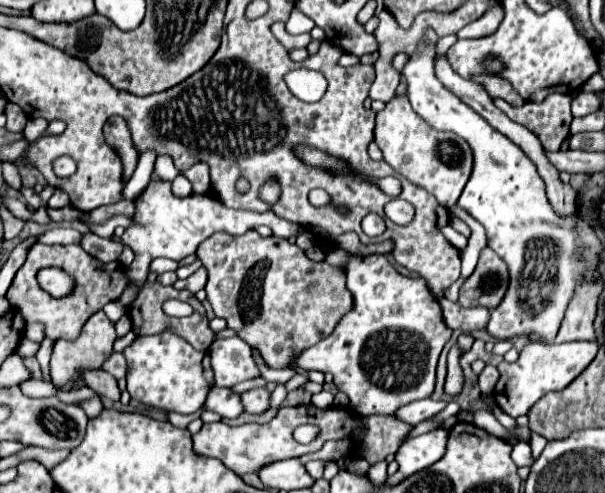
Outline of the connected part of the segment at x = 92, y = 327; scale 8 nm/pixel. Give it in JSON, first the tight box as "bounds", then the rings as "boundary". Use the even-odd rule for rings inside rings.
{"bounds":[50,310,116,386],"boundary":[[[100,310],[96,314],[90,316],[90,320],[86,322],[80,338],[68,342],[68,340],[56,340],[54,342],[54,348],[52,348],[52,358],[50,358],[50,376],[52,376],[52,382],[56,386],[66,386],[76,374],[82,374],[86,370],[94,370],[94,368],[102,368],[102,364],[112,356],[112,344],[116,340],[116,328],[114,328],[114,322]]]}

